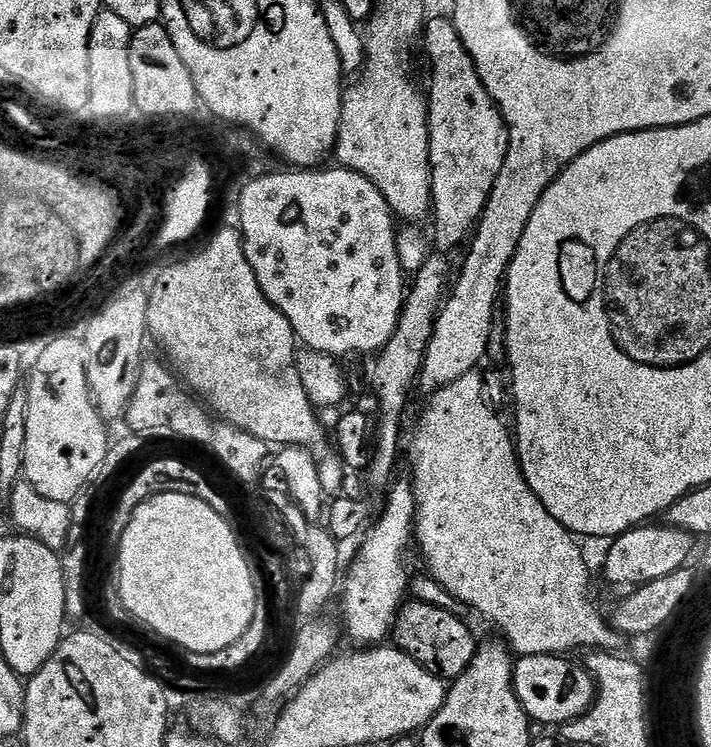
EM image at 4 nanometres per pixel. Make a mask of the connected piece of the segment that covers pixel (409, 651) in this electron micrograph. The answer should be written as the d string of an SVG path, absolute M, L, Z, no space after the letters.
M409 599L400 605L400 611L396 614L396 623L392 626L390 636L395 647L401 652L414 658L435 676L451 682L464 673L466 666L470 666L478 647L475 634L463 623L465 621L453 612Z

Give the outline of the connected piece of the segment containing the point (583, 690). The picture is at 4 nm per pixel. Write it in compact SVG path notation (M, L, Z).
M563 655L521 656L512 669L512 684L516 687L518 702L526 710L529 721L559 726L577 720L592 707L596 698L596 682L587 668L571 664Z

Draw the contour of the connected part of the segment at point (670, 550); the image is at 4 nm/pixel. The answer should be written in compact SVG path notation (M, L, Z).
M656 522L632 528L609 543L612 545L604 556L604 576L612 584L632 584L628 586L649 584L658 578L666 578L666 574L674 574L689 563L692 543L694 537L685 528L659 528Z

